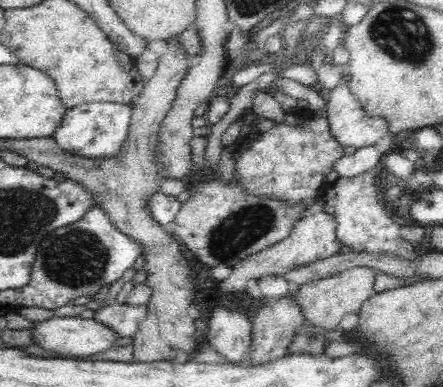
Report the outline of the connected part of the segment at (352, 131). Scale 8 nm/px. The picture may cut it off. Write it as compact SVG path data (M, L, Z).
M345 81L328 94L324 111L329 133L344 148L350 146L362 149L373 146L378 138L389 134L384 117L366 115Z

